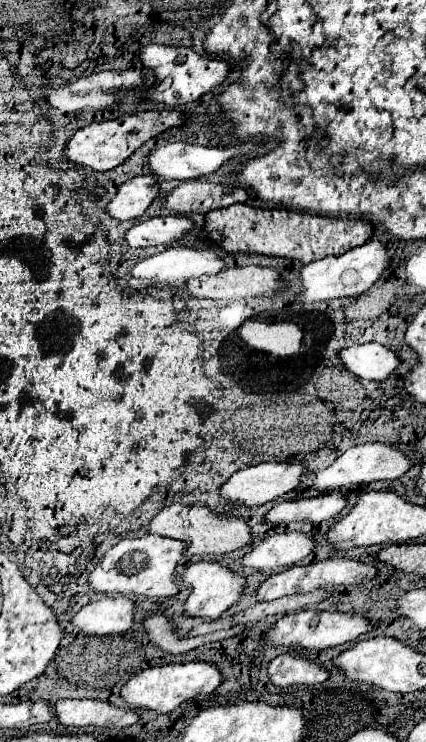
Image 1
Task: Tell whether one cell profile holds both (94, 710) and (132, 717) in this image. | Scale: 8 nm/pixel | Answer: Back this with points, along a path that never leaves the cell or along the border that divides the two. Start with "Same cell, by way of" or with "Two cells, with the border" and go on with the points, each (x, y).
Same cell, by way of (113, 719)

